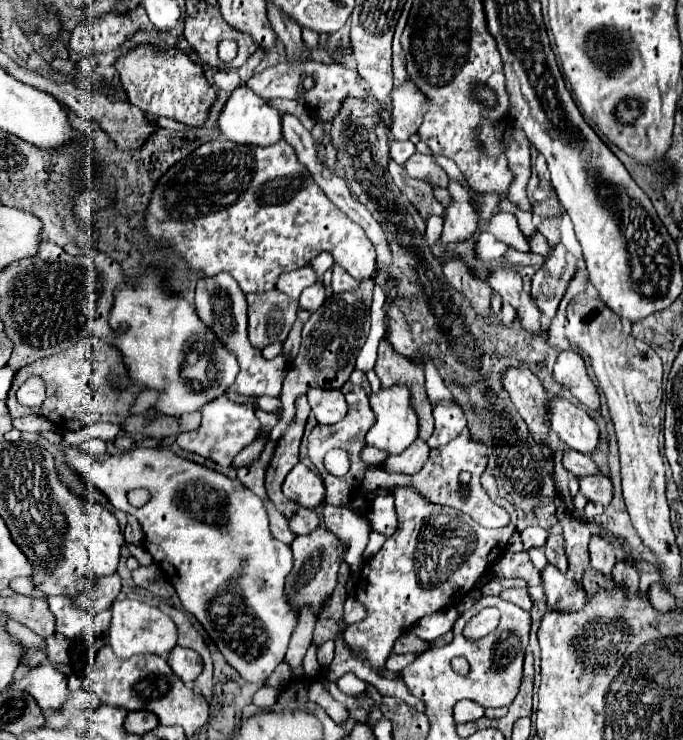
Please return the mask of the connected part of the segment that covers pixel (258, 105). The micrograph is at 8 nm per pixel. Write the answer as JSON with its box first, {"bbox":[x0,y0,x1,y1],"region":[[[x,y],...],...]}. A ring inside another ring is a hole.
{"bbox":[218,87,282,147],"region":[[[238,87],[232,91],[228,103],[224,105],[220,117],[218,117],[218,131],[228,141],[240,143],[240,145],[256,145],[256,147],[270,147],[276,141],[282,139],[282,127],[280,127],[280,113],[266,105],[262,97],[256,97],[248,87]]]}

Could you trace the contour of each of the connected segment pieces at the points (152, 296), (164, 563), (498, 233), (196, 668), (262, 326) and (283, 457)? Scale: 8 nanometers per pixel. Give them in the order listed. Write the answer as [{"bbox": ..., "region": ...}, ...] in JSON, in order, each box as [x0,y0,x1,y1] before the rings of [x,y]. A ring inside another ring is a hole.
[{"bbox":[110,273,238,415],"region":[[[152,273],[144,275],[140,281],[128,279],[126,287],[116,289],[116,301],[110,313],[110,327],[118,331],[114,347],[122,353],[128,377],[138,387],[158,389],[162,393],[160,401],[154,405],[166,415],[184,415],[196,409],[202,409],[206,401],[226,393],[226,387],[236,379],[238,363],[232,353],[212,337],[212,331],[196,317],[196,309],[180,297],[170,297],[162,287],[162,275]]]},{"bbox":[64,445,296,683],"region":[[[166,445],[138,447],[128,453],[96,457],[86,455],[76,447],[68,447],[64,453],[68,465],[86,485],[98,487],[110,499],[114,509],[130,513],[140,521],[144,531],[142,547],[154,557],[154,563],[174,585],[184,609],[202,623],[224,659],[244,679],[262,683],[286,655],[288,641],[296,627],[296,613],[286,605],[284,597],[284,581],[292,569],[292,549],[272,537],[260,497],[246,489],[238,479],[230,479],[224,473],[176,455]],[[136,487],[150,491],[150,501],[144,507],[132,507],[126,499],[126,493]]]},{"bbox":[478,213,528,251],"region":[[[496,213],[490,219],[480,219],[478,221],[478,229],[480,231],[488,231],[492,233],[498,241],[518,249],[518,251],[528,251],[528,241],[522,235],[518,221],[512,213]]]},{"bbox":[168,645,202,683],"region":[[[176,645],[168,655],[168,665],[172,671],[186,683],[194,683],[196,677],[202,673],[202,657],[194,649],[186,649]]]},{"bbox":[248,291,298,349],"region":[[[280,291],[250,293],[248,299],[248,337],[258,349],[268,343],[284,341],[296,321],[298,301],[284,297]]]},{"bbox":[266,395,310,517],"region":[[[300,395],[296,399],[296,421],[286,431],[286,435],[278,441],[276,453],[268,465],[268,471],[266,471],[268,497],[286,517],[290,517],[294,513],[296,505],[284,497],[280,485],[282,485],[284,477],[292,471],[292,467],[298,463],[298,447],[300,447],[300,439],[302,439],[308,415],[310,415],[310,405],[306,401],[306,395]]]}]

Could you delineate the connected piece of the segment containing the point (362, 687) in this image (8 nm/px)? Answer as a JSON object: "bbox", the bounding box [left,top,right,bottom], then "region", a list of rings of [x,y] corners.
{"bbox":[338,673,366,696],"region":[[[353,673],[343,675],[338,681],[339,689],[347,695],[358,696],[366,691],[366,683]]]}

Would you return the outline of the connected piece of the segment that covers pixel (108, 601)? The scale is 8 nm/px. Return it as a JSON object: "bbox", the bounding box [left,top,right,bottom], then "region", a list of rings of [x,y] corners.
{"bbox":[74,573,120,613],"region":[[[112,573],[108,577],[98,579],[96,585],[92,585],[90,591],[84,591],[80,597],[76,597],[74,603],[90,613],[98,613],[110,609],[118,593],[120,593],[120,575]]]}

